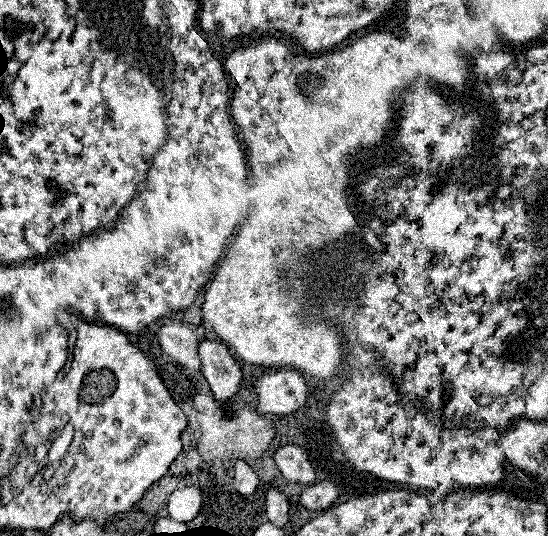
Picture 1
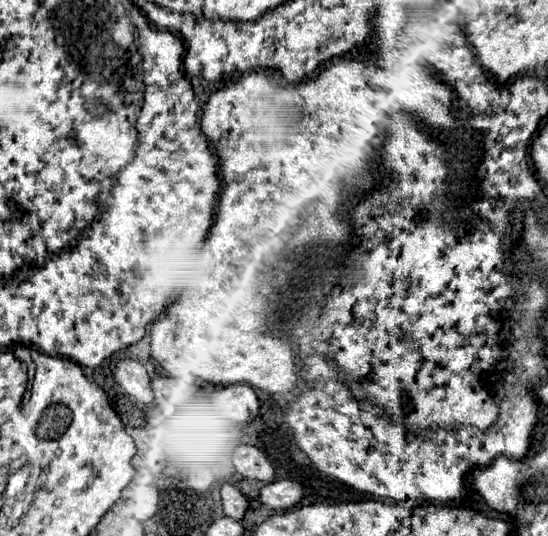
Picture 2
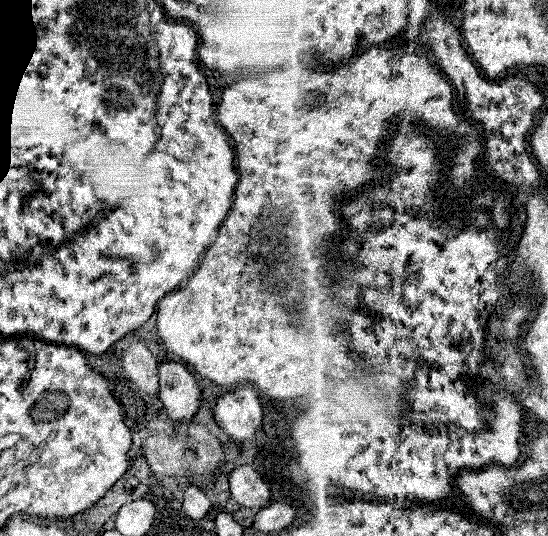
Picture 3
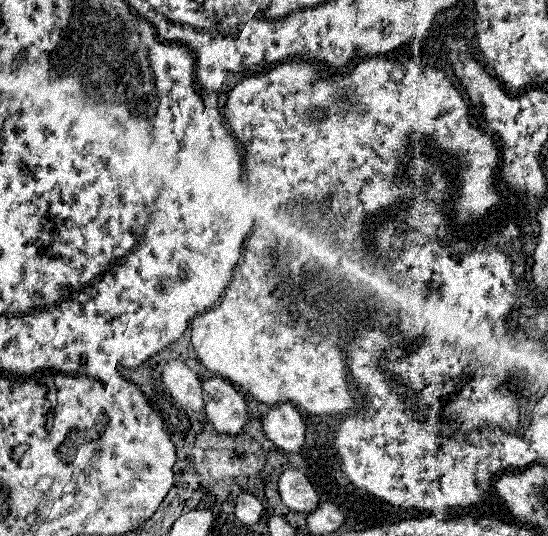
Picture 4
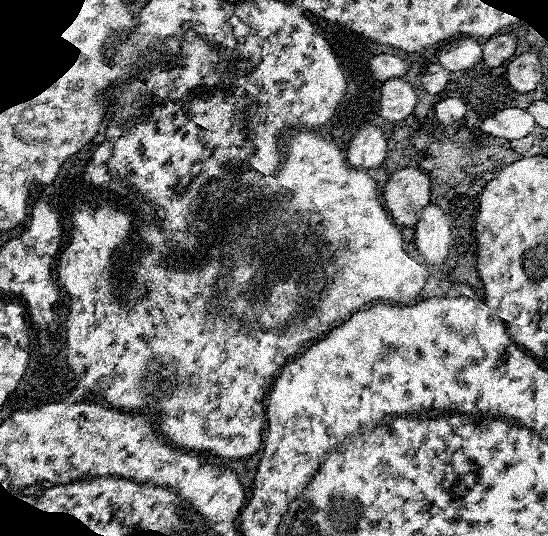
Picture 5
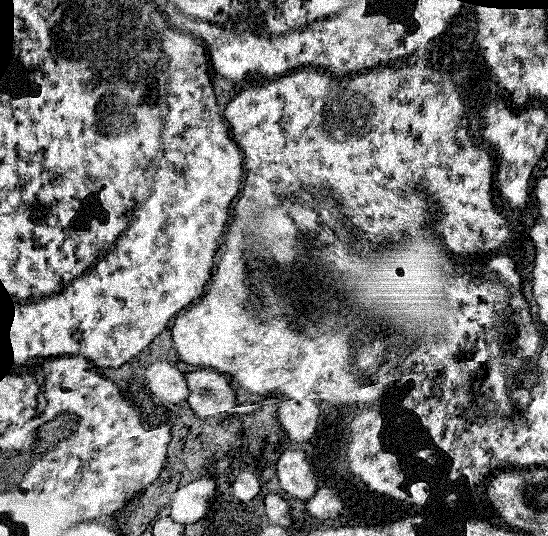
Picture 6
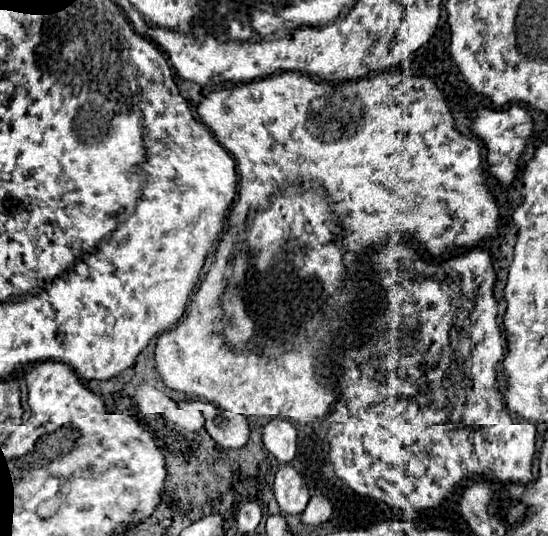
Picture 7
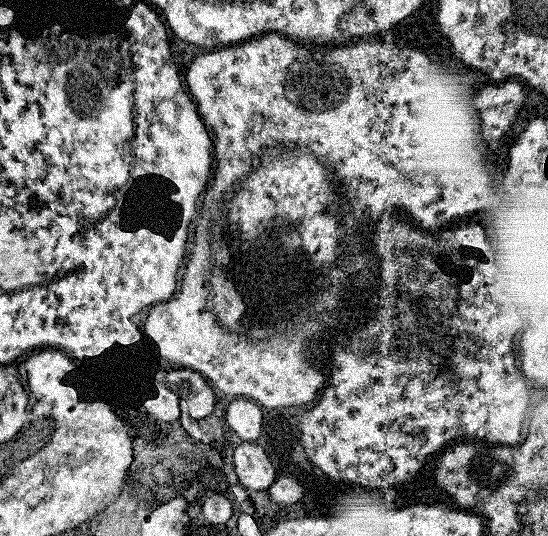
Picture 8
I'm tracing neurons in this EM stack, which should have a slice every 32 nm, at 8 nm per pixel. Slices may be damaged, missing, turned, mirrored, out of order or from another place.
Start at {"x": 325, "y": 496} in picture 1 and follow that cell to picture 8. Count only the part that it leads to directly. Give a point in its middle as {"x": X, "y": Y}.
{"x": 286, "y": 491}

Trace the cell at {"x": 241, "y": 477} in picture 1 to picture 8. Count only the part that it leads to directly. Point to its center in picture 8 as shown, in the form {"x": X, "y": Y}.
{"x": 218, "y": 509}

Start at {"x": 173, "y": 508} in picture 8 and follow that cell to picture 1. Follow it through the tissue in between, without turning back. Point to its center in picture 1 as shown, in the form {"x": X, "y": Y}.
{"x": 185, "y": 505}

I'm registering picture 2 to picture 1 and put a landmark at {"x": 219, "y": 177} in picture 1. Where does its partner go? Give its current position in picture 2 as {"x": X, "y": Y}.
{"x": 186, "y": 190}

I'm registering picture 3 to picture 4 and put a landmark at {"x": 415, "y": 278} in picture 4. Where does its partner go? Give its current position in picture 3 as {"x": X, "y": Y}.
{"x": 394, "y": 257}

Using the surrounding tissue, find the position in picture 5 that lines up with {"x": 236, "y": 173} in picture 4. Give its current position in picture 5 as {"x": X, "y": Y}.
{"x": 283, "y": 384}

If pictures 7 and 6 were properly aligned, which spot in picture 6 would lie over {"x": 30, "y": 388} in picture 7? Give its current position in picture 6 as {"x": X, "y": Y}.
{"x": 46, "y": 383}

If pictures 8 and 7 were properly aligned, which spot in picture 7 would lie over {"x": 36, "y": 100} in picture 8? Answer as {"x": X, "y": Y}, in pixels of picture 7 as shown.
{"x": 41, "y": 131}

